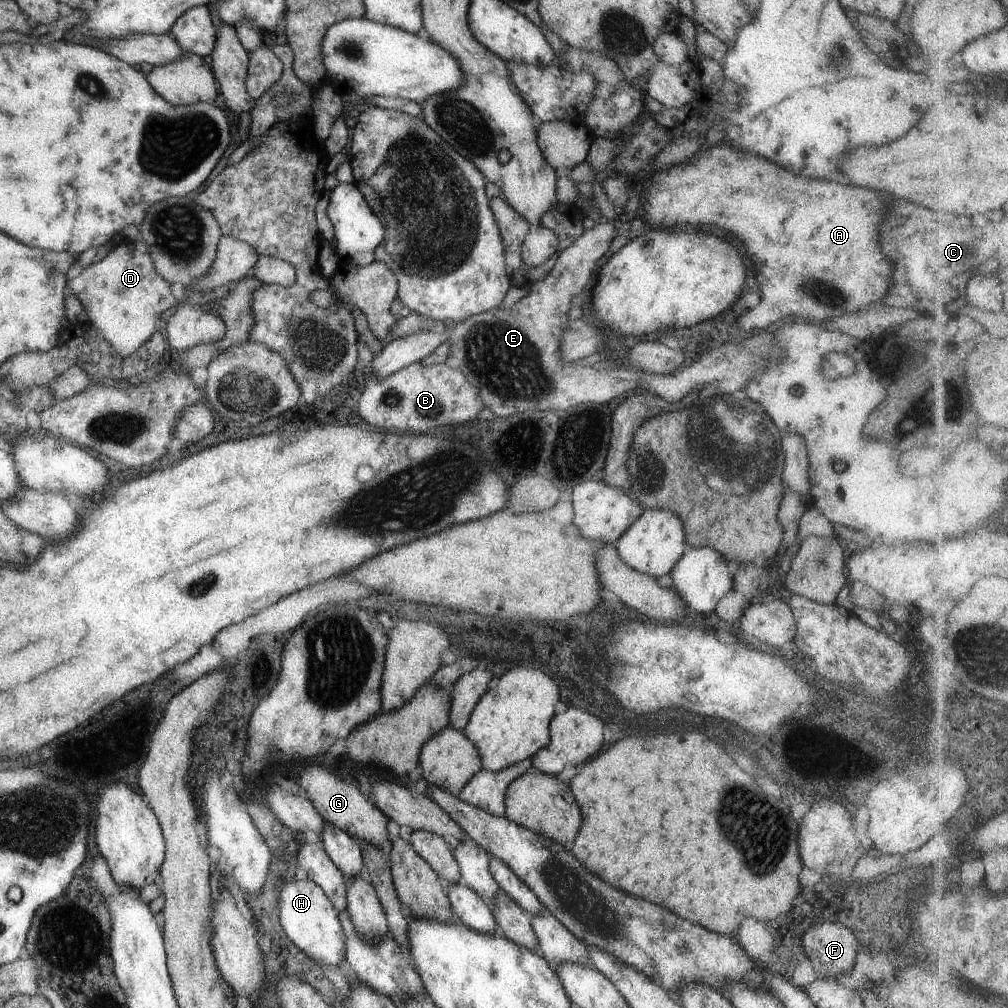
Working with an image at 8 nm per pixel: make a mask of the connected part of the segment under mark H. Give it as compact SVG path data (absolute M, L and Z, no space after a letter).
M292 878L278 892L278 918L286 938L316 964L338 967L344 958L345 938L338 913L319 886L308 878Z

